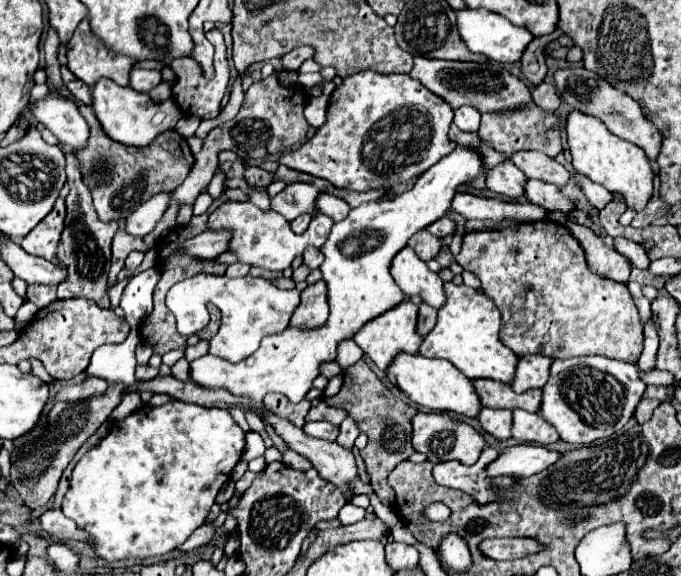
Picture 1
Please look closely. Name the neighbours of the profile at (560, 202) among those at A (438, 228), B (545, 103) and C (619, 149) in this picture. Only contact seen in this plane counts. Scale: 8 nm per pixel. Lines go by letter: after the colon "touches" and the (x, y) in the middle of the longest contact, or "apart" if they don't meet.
A: apart
B: apart
C: apart

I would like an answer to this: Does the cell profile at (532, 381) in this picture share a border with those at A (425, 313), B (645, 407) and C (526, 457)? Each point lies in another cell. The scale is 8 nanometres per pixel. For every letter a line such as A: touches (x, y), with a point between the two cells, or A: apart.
A: apart
B: apart
C: apart

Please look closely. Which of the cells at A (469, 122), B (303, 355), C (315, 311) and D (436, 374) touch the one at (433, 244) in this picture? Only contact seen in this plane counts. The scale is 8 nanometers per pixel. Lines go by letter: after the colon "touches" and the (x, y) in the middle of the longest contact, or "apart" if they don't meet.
A: apart
B: touches (413, 234)
C: apart
D: apart

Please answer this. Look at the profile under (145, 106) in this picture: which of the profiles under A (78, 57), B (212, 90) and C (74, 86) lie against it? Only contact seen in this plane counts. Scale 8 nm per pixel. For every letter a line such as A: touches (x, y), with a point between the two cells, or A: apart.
A: touches (109, 79)
B: touches (177, 106)
C: touches (91, 96)

